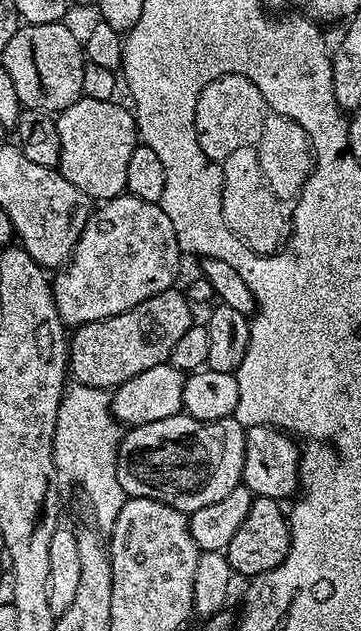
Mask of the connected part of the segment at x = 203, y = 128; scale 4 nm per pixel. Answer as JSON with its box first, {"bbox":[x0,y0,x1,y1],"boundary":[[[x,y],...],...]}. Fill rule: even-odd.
{"bbox":[196,73,269,162],"boundary":[[[238,73],[226,74],[206,84],[196,105],[197,142],[211,161],[222,162],[233,151],[257,144],[269,114],[269,106],[260,89]]]}

